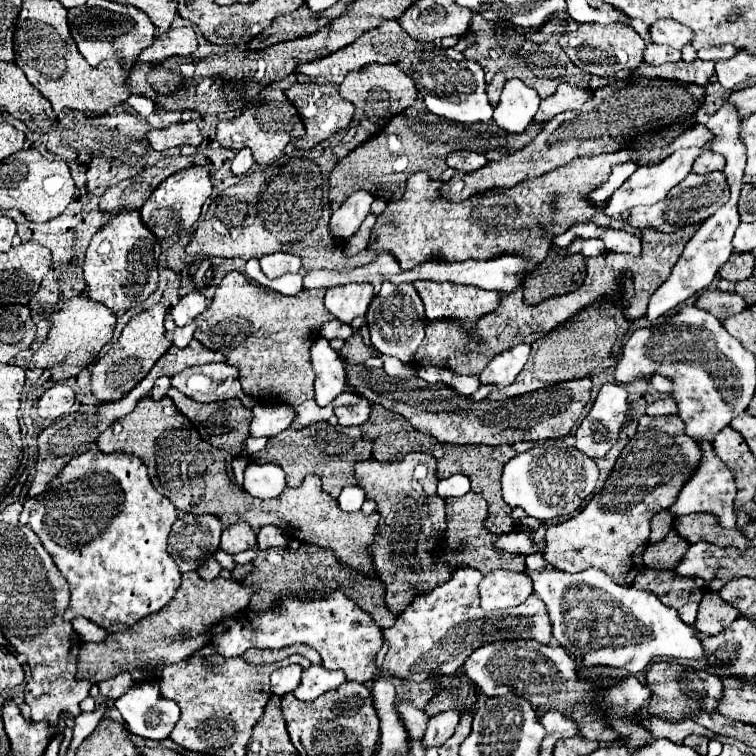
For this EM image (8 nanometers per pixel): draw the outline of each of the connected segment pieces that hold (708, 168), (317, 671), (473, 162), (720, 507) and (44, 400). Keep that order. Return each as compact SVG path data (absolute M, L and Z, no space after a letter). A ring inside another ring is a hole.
M702 152L694 162L694 172L710 174L714 170L724 170L724 164L726 164L726 160L718 152Z
M310 666L308 670L304 670L302 680L292 694L298 700L316 700L320 694L338 688L344 680L344 672L328 672L322 666Z
M460 150L460 152L450 152L448 158L446 158L446 164L450 168L454 168L456 172L474 172L478 168L482 168L488 160L476 152L466 152L466 150Z
M702 438L698 444L700 444L700 450L702 450L702 460L700 460L698 468L692 472L690 480L686 480L686 484L682 486L676 502L670 506L670 512L674 516L684 516L684 514L692 514L692 512L708 512L708 514L712 514L716 518L716 522L722 528L736 530L736 510L734 510L736 484L734 484L734 476L724 466L724 462L716 456L716 452L712 450L710 440Z
M62 382L54 384L50 390L44 392L44 396L36 402L36 410L38 410L38 416L40 418L46 418L46 420L60 420L64 414L64 408L72 408L76 404L76 398L74 398L74 390Z

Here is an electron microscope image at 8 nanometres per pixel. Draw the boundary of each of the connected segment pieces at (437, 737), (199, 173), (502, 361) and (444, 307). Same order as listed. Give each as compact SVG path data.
M442 712L440 716L430 718L428 720L428 730L422 738L424 748L442 746L454 734L454 728L456 728L458 720L460 720L460 716L456 716L456 712Z
M192 166L186 170L174 172L142 204L142 208L140 208L142 224L146 224L152 230L152 234L160 240L178 236L180 232L184 232L196 224L202 204L210 198L210 194L212 194L212 182L210 182L210 174L204 166Z
M518 344L508 352L502 352L500 356L496 356L496 360L492 360L492 364L488 364L488 368L484 368L484 372L480 374L480 384L482 386L492 384L496 388L512 384L520 370L524 368L528 354L530 354L528 344Z
M418 280L414 282L416 292L420 294L424 302L425 316L428 320L458 320L458 322L470 322L470 328L476 326L476 322L488 314L494 312L500 306L500 292L488 292L476 286L462 286L454 282L432 282L432 280Z

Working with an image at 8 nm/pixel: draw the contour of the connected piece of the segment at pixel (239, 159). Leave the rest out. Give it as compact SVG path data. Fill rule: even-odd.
M246 148L244 150L238 150L234 160L232 160L232 174L236 176L244 176L250 168L252 168L254 160L252 160L252 152L248 152Z

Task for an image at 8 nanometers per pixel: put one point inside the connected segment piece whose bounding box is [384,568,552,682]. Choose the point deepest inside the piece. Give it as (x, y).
(435, 635)

